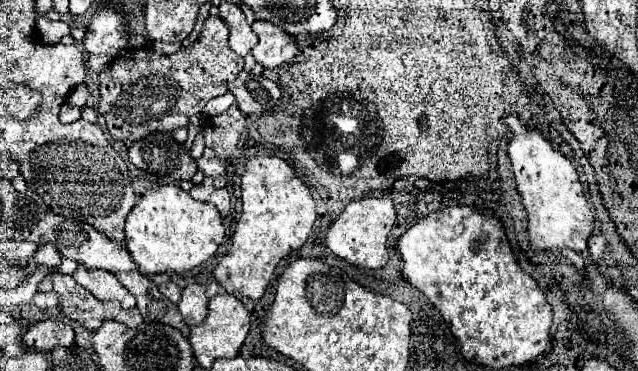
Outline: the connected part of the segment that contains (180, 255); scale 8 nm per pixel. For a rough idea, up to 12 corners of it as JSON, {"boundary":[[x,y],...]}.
{"boundary":[[180,186],[140,196],[126,246],[142,274],[186,272],[224,240]]}

